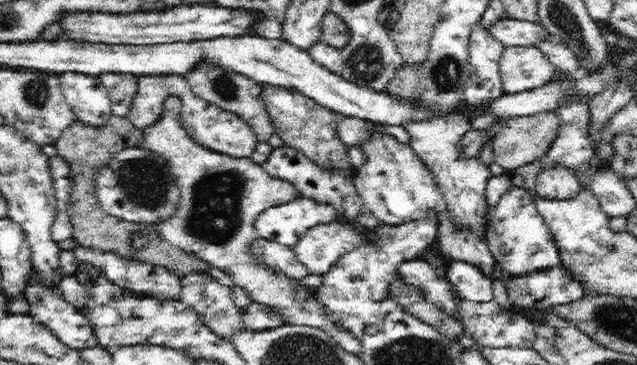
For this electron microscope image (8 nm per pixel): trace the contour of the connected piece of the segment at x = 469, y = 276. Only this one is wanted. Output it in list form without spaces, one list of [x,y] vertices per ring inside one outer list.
[[[453,261],[448,263],[447,275],[448,282],[454,286],[459,300],[493,301],[492,280],[485,276],[477,266],[467,262]]]

